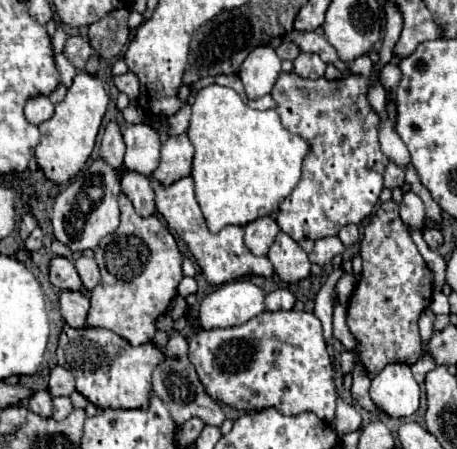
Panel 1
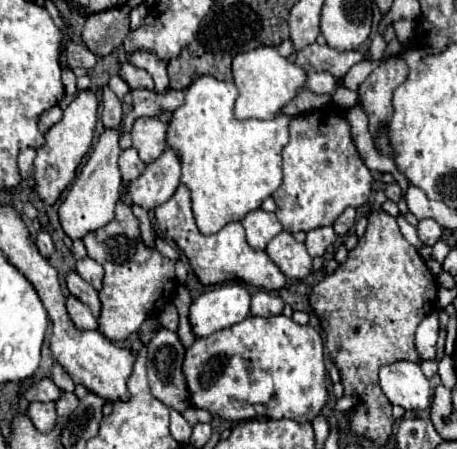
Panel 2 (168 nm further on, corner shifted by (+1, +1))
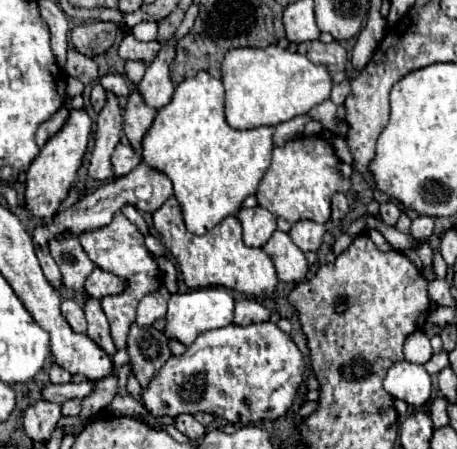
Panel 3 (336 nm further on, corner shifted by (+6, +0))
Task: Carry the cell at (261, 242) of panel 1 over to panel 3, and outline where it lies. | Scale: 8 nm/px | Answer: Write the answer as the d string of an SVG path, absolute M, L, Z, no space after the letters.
M262 206L242 208L238 220L242 224L242 240L246 246L264 246L276 230L276 218Z

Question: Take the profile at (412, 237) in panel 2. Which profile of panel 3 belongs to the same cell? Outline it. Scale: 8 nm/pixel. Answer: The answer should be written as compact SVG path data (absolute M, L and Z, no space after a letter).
M384 202L384 204L380 204L380 218L382 218L386 224L396 224L398 216L400 216L400 210L398 210L398 206L396 206L394 202Z

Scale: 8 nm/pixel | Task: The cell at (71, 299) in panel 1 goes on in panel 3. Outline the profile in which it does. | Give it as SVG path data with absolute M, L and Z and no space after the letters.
M64 300L62 302L62 314L68 320L68 324L72 326L74 332L86 332L86 318L84 318L84 310L74 302L74 300Z

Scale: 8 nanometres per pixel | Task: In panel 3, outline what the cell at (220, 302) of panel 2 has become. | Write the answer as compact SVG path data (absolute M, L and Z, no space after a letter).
M216 286L208 288L192 289L186 294L172 294L168 300L168 312L166 312L166 330L164 334L168 338L176 338L182 344L190 346L202 332L222 328L234 322L234 298L229 289Z

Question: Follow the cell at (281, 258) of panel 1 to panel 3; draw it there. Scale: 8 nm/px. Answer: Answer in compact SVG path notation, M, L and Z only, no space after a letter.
M276 230L262 250L272 258L276 272L278 272L278 280L300 282L306 278L308 262L302 250L290 240L288 234Z

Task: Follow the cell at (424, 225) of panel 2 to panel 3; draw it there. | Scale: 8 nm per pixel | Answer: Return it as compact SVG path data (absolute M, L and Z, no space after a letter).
M418 216L418 218L414 218L410 232L420 242L428 240L432 236L432 232L434 232L434 218L430 218L430 216Z

